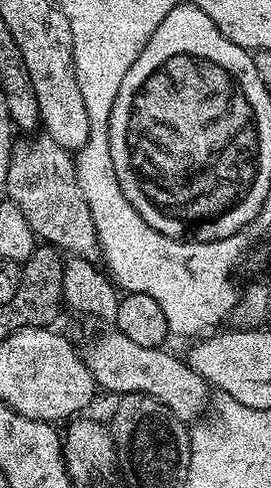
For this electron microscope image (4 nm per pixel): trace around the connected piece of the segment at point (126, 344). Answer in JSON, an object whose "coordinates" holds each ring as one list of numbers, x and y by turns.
{"coordinates":[[111,331,100,334,94,345,84,349,84,360,99,390,107,389,113,395,143,393,168,407,168,411,172,411,172,415,183,423,197,422,211,404,211,386,200,375,196,375,196,371,192,371,185,360,180,361,166,352,165,348,139,347,128,339,128,335]]}

